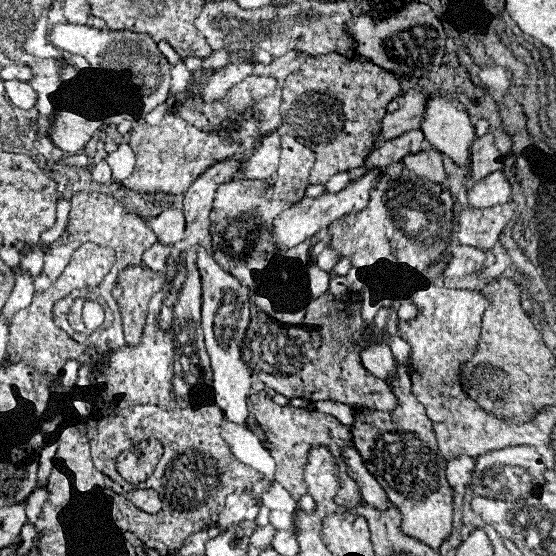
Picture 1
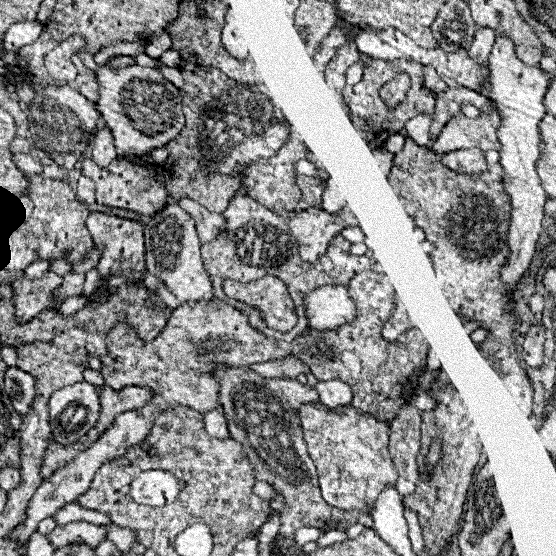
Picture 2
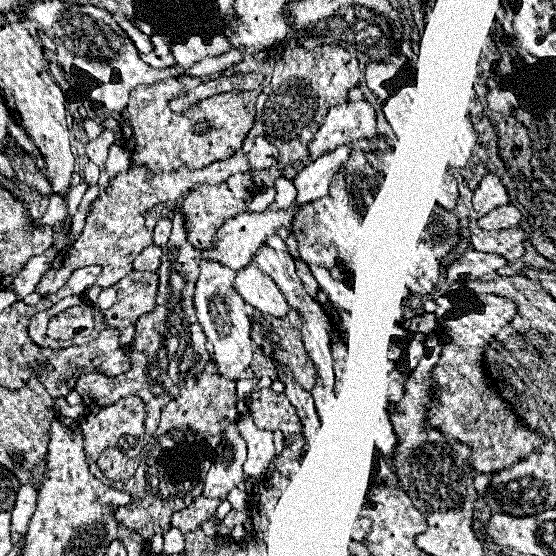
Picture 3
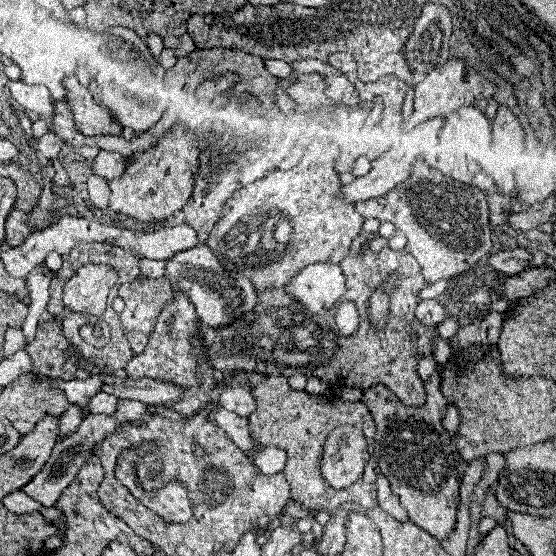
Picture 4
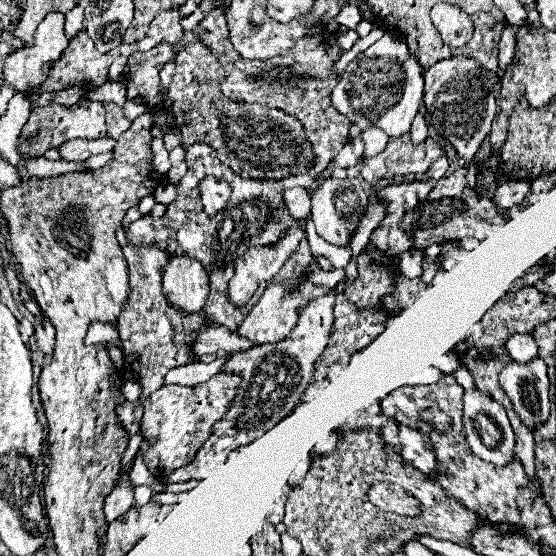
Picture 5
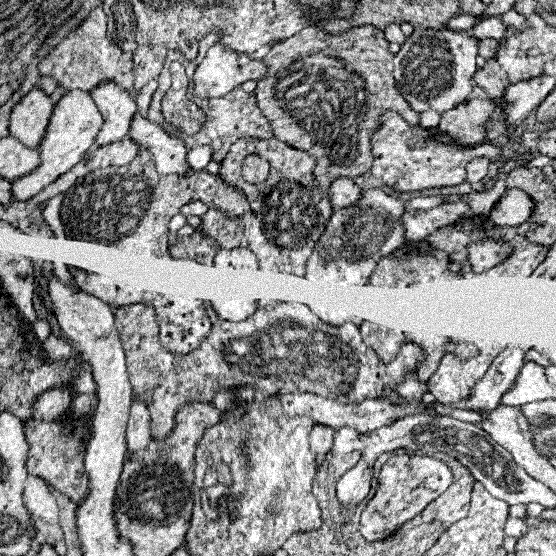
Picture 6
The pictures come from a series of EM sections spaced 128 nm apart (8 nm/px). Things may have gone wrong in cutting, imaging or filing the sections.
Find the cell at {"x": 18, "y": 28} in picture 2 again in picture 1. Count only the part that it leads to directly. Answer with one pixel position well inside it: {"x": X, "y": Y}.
{"x": 116, "y": 55}

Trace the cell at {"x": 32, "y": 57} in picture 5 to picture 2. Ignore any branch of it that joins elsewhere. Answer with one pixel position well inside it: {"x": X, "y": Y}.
{"x": 517, "y": 93}

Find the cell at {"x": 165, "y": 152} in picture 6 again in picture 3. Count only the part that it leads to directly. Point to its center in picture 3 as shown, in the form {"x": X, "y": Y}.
{"x": 235, "y": 242}

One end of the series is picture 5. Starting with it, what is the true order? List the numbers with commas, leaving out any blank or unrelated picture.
5, 2, 6, 4, 1, 3

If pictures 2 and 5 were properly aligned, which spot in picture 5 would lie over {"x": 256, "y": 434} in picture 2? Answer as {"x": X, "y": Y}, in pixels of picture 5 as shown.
{"x": 270, "y": 410}

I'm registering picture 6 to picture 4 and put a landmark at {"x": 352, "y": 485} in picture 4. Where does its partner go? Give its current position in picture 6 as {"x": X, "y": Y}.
{"x": 223, "y": 533}

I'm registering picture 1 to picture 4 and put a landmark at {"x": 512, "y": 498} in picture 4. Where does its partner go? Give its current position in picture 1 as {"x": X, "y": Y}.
{"x": 502, "y": 487}

